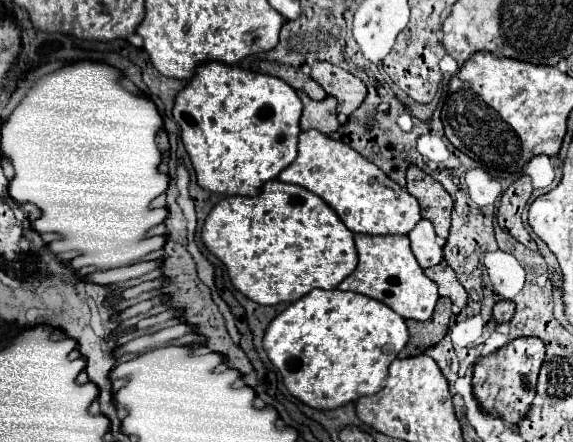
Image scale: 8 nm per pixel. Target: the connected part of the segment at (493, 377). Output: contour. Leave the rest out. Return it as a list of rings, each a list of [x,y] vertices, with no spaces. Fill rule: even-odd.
[[[523,336],[507,342],[497,352],[483,356],[473,368],[473,394],[479,406],[509,424],[519,424],[533,406],[537,374],[545,360],[545,344],[541,338]]]

